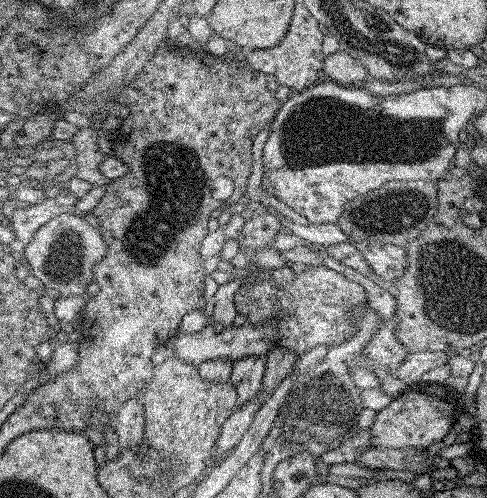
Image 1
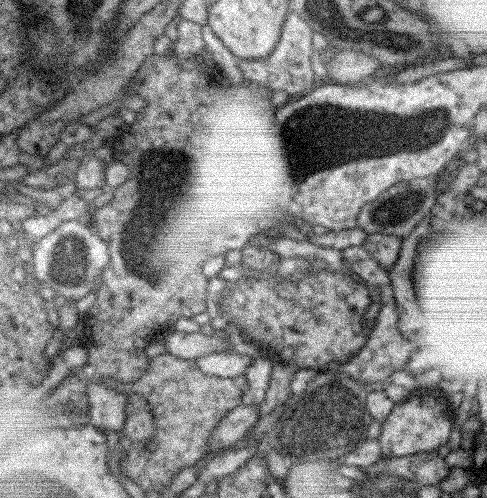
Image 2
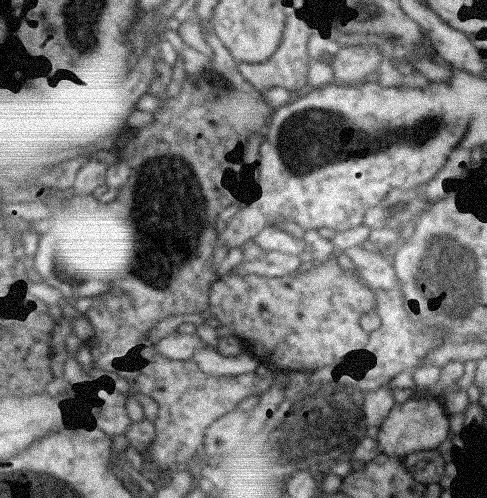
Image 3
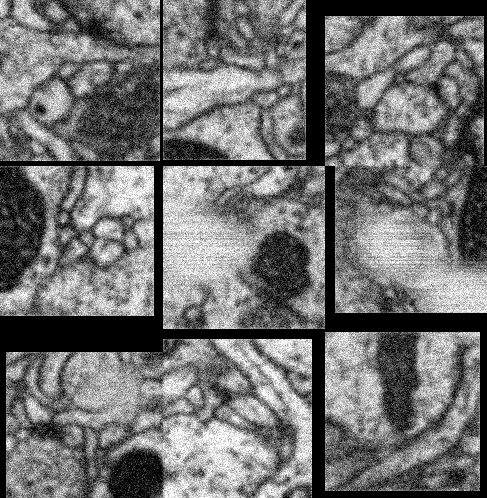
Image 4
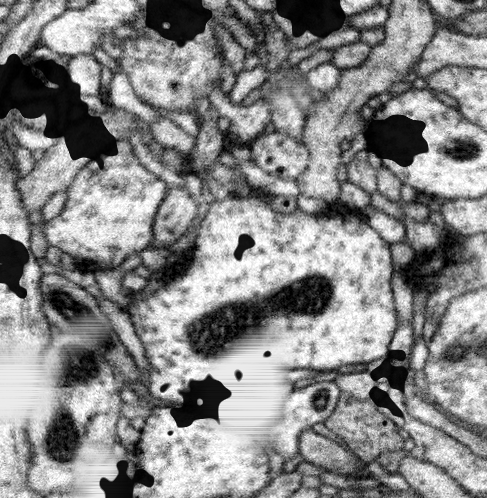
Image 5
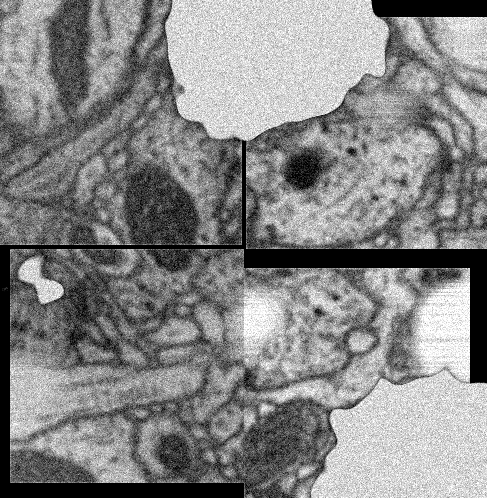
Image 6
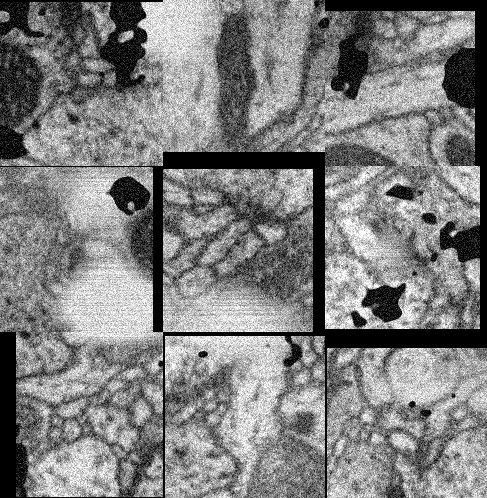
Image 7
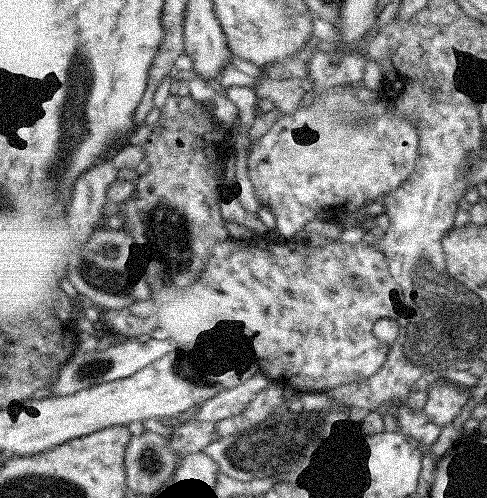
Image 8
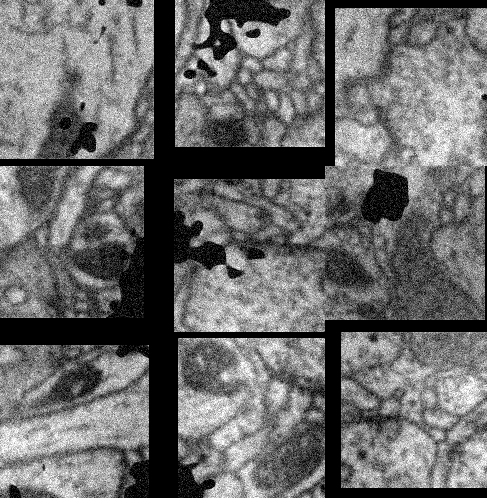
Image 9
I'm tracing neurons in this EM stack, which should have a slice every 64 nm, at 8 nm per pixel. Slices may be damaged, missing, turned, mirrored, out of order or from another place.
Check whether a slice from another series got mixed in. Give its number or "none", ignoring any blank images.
5

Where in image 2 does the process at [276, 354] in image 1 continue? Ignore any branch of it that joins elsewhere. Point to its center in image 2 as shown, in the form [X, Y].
[278, 393]

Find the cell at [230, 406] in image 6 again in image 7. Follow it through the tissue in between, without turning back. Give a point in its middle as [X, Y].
[197, 279]

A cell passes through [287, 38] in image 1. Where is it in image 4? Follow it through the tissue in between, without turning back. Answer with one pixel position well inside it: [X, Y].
[123, 410]

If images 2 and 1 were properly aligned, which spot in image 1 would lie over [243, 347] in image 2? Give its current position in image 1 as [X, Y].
[241, 343]

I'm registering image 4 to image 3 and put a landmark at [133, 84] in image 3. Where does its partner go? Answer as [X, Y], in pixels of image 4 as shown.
[457, 411]

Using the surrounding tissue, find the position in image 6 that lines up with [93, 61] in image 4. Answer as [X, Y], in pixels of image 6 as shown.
[246, 408]

